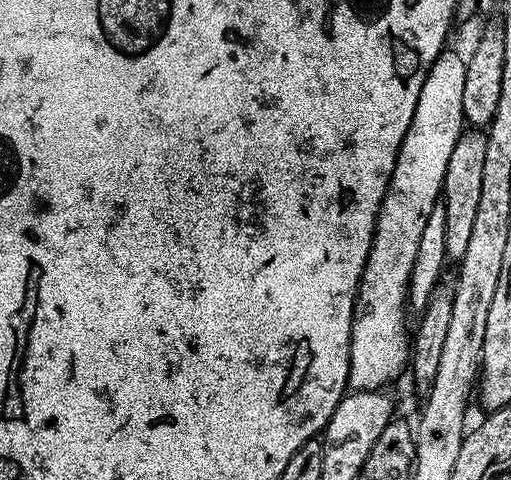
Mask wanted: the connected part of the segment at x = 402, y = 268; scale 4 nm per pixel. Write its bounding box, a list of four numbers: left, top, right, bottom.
[348,48,468,391]

